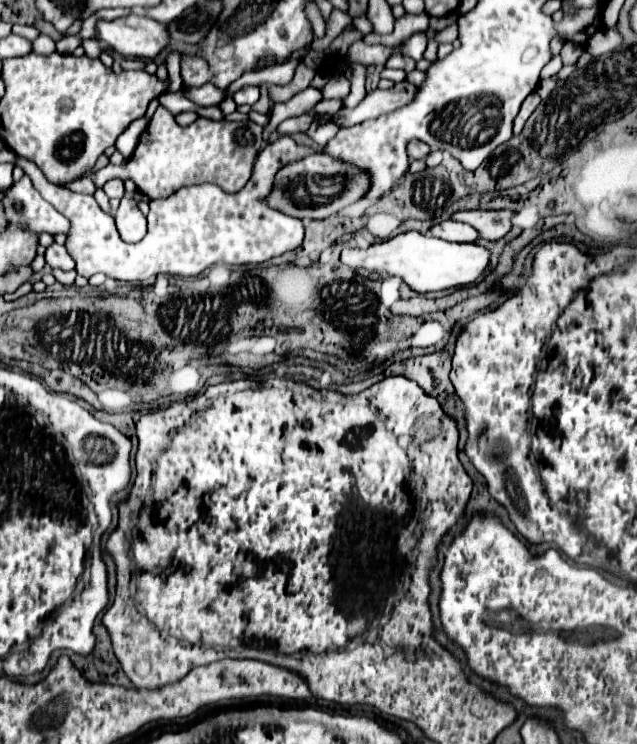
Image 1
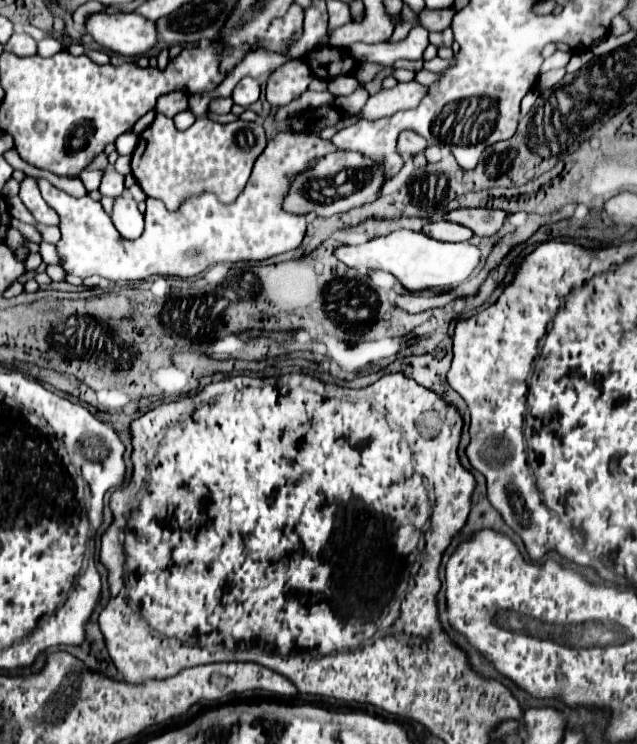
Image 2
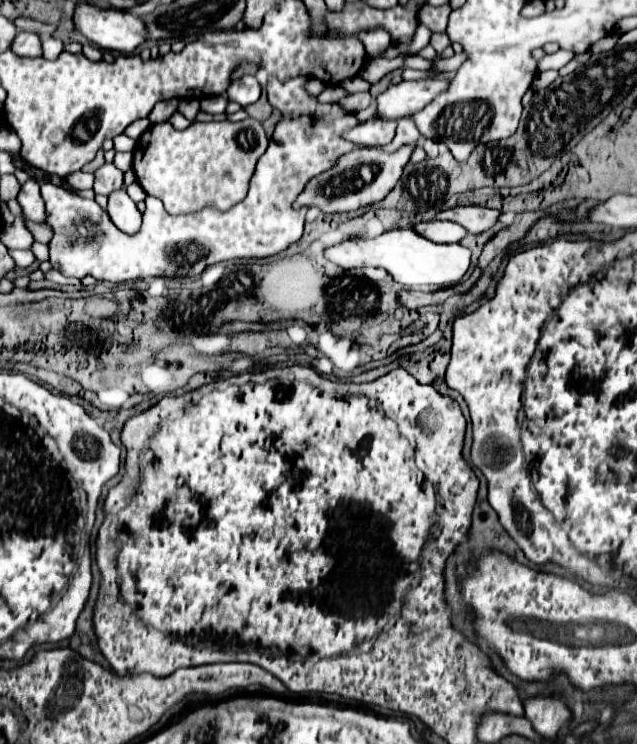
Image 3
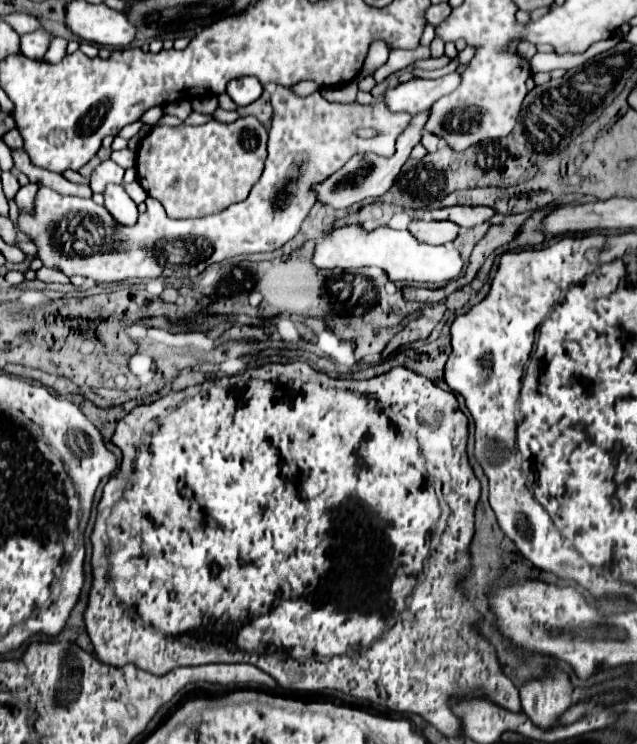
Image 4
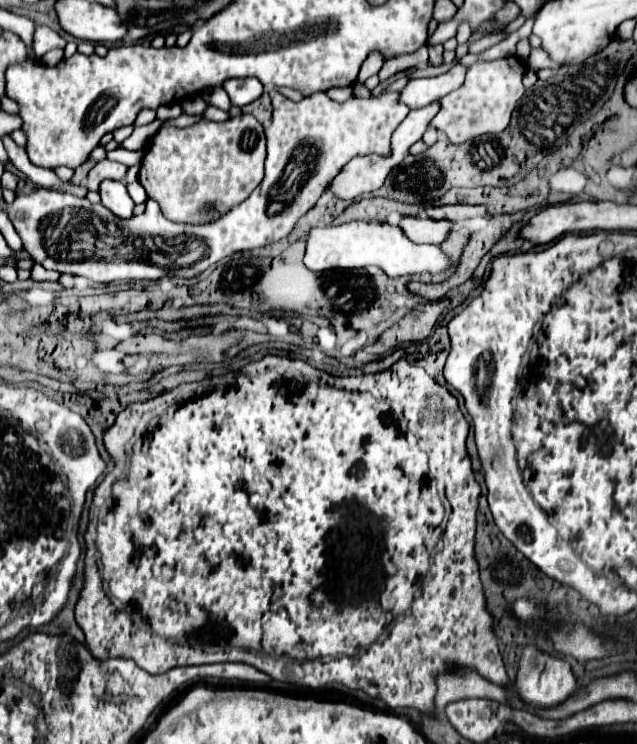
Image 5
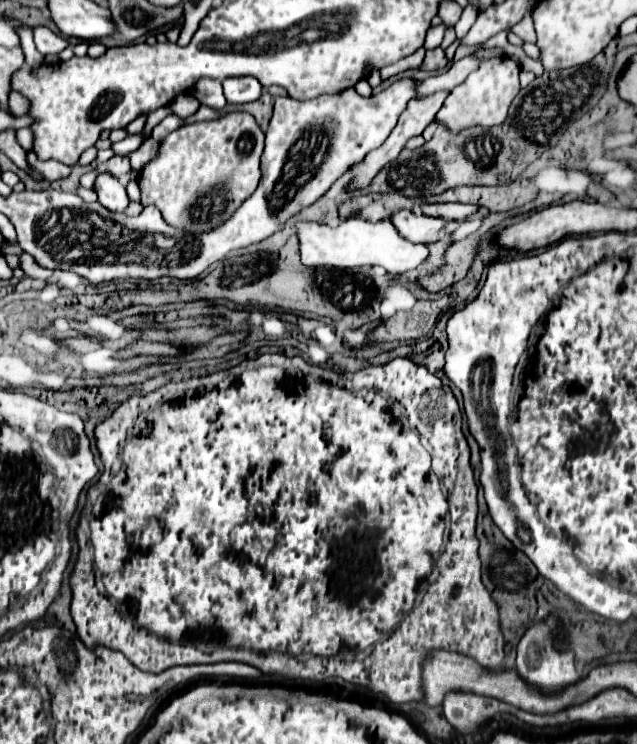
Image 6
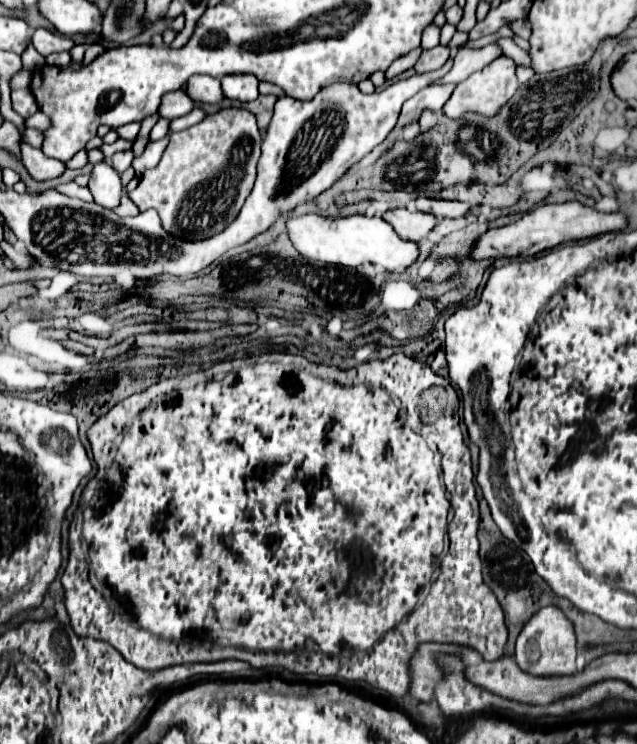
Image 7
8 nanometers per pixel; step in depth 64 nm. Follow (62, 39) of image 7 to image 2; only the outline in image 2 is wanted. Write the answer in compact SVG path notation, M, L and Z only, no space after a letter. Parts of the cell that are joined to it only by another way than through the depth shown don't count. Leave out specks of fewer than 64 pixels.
M14 34L8 44L4 46L6 52L12 52L16 56L34 56L38 50L36 50L36 40L28 34Z

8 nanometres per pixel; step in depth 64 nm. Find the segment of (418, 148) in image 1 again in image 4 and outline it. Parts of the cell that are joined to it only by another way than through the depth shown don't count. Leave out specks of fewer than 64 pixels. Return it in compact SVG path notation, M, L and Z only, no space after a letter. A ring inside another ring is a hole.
M276 86L274 94L272 94L272 108L274 108L274 116L272 116L272 126L270 126L270 132L268 132L268 158L266 158L266 168L264 168L260 180L256 182L256 186L252 188L250 196L248 196L244 202L232 204L228 210L224 210L224 212L220 212L220 214L216 214L216 216L204 216L204 218L200 218L200 220L174 220L174 218L166 218L162 204L160 204L158 200L148 198L148 200L146 200L146 202L148 202L148 210L146 210L144 214L140 214L140 218L138 218L138 222L136 222L134 226L122 226L122 224L118 224L118 222L112 220L112 218L108 218L106 222L104 222L104 220L98 222L98 204L90 202L90 198L88 198L88 202L84 202L82 198L76 198L76 196L62 196L62 194L58 194L58 192L54 192L54 190L50 190L50 188L46 188L46 186L40 186L40 188L38 188L38 194L36 194L36 200L34 200L34 212L32 212L32 214L28 214L28 212L24 212L24 210L18 212L18 230L20 230L22 234L26 234L26 236L30 238L30 242L36 244L36 248L38 248L36 254L38 254L38 258L42 260L42 264L44 264L46 268L60 270L60 272L64 272L66 276L86 276L86 278L92 278L92 280L96 280L96 282L120 282L120 280L126 280L126 278L158 278L158 276L178 276L178 278L198 276L200 272L204 272L206 266L210 266L210 264L214 264L214 262L222 262L222 260L232 258L232 256L238 256L238 254L256 254L256 252L272 252L272 250L278 250L282 244L286 244L290 238L294 238L294 236L298 234L302 220L308 216L310 208L312 208L314 202L316 202L316 192L312 190L316 184L320 184L322 180L326 180L328 176L332 176L332 174L334 174L340 166L344 166L346 160L350 160L354 154L368 154L368 152L374 152L374 154L386 156L386 158L392 156L392 154L394 154L396 136L404 130L404 124L408 124L408 120L410 120L410 114L408 114L408 112L390 112L388 106L386 106L384 102L370 102L370 104L358 104L358 102L352 102L352 104L332 104L332 102L324 100L318 92L316 92L316 94L310 94L310 96L306 96L306 98L298 98L296 94L290 92L290 88L284 88L284 86ZM362 128L372 128L372 130L376 130L376 136L372 136L372 138L360 138L360 136L356 136L356 130L362 130ZM70 224L76 224L76 226L82 224L84 236L78 236L80 232L76 232L76 228L70 230ZM76 240L84 240L84 242L86 242L86 248L84 248L84 250L76 248Z

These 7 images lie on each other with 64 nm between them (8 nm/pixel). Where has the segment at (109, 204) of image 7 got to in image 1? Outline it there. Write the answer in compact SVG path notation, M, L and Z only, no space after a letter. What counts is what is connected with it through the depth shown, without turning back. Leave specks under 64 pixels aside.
M126 194L120 200L120 206L116 210L114 220L116 220L116 228L118 228L124 242L138 242L144 238L146 216L140 212L138 202L130 194Z

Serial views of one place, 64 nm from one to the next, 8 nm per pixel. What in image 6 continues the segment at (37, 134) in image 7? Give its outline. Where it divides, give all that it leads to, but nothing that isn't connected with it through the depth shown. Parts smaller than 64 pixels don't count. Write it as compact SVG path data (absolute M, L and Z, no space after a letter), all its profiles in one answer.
M20 128L16 132L16 138L18 138L18 144L24 148L24 150L32 150L34 146L34 134L30 128Z

